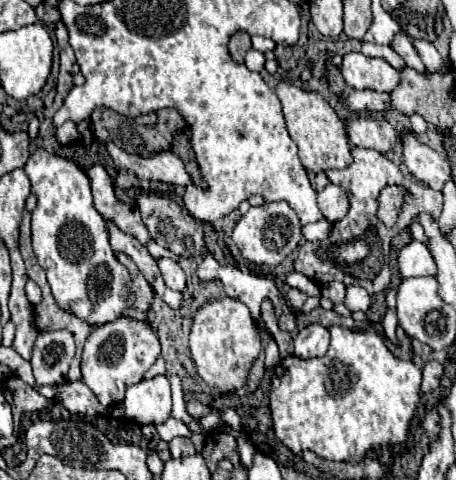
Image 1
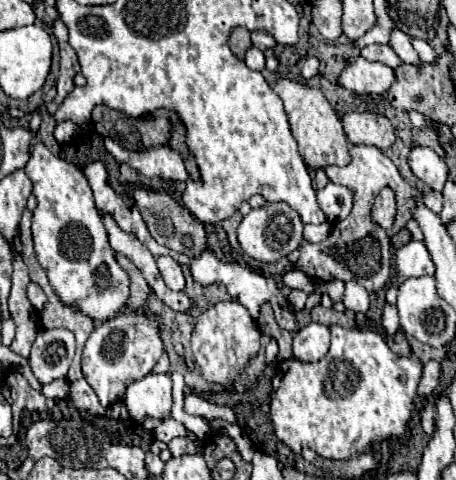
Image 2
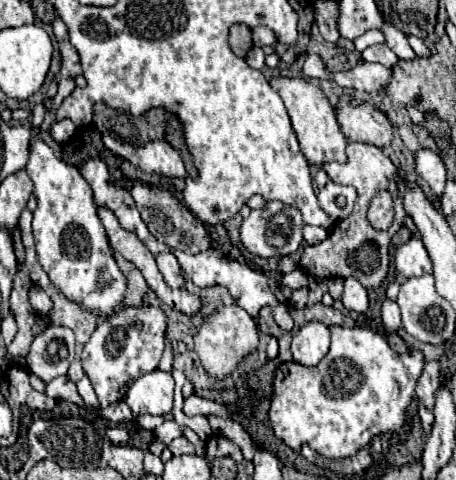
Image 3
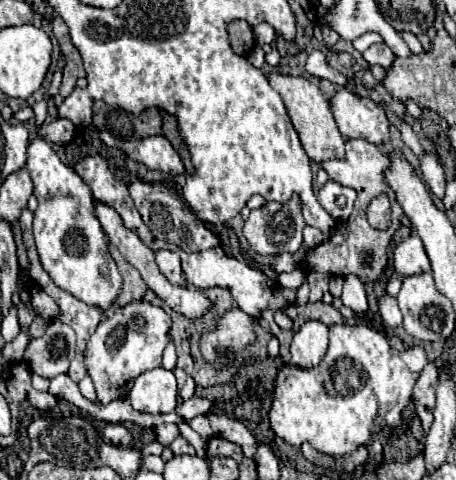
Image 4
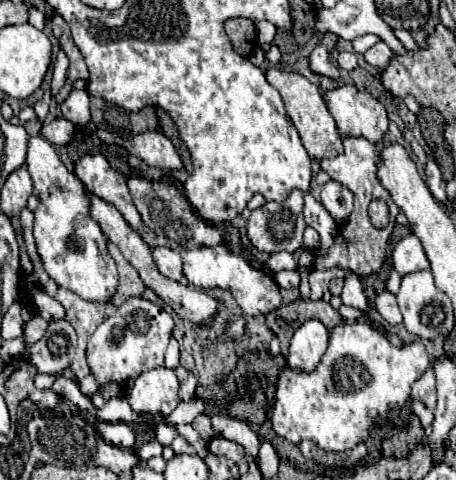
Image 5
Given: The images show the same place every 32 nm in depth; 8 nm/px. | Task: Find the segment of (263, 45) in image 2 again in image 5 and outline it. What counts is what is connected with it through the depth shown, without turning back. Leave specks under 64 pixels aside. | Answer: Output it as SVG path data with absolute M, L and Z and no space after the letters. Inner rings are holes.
M258 22L256 24L256 42L258 44L264 44L264 42L272 42L274 40L274 36L276 36L276 28L270 24L270 22Z

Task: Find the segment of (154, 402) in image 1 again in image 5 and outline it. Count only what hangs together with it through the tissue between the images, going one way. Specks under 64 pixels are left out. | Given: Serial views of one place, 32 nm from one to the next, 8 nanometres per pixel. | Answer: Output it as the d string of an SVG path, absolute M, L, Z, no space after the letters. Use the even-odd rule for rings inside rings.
M164 366L142 372L126 400L136 412L150 412L150 414L170 414L180 398L178 398L178 378L174 370L168 370Z

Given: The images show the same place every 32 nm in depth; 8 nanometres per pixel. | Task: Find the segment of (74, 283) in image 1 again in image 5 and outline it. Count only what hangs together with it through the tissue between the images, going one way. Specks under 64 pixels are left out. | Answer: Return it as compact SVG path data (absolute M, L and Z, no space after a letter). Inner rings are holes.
M42 134L30 138L26 166L34 180L34 196L38 198L38 208L34 212L34 238L36 238L36 248L42 258L44 270L60 288L72 290L82 300L108 304L118 286L118 272L116 272L116 264L114 264L112 256L106 250L108 240L106 240L104 232L100 230L100 226L96 224L96 220L92 220L92 216L90 216L90 202L88 202L86 186L80 182L80 178L74 172L70 172L60 162L58 154L54 152L50 142L46 142L46 138Z

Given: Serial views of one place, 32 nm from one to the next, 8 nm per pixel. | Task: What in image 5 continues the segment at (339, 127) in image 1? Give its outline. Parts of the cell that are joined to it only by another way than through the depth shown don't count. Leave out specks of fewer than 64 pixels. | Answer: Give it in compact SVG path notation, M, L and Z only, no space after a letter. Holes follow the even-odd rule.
M270 68L266 72L266 80L280 92L286 112L294 124L294 128L298 130L302 144L306 148L306 152L310 154L310 158L314 160L324 160L324 158L332 158L338 156L344 148L342 148L342 136L334 124L334 118L324 102L324 96L320 92L320 88L316 84L312 84L308 78L294 74L294 72L284 72L278 68Z

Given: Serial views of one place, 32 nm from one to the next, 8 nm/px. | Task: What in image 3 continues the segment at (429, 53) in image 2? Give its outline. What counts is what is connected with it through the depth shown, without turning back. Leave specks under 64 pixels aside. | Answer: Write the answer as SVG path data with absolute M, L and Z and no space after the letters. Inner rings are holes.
M408 36L408 42L410 42L410 46L414 48L414 52L416 52L420 58L432 56L432 50L424 44L424 40L420 40L420 38L416 38L416 36Z

